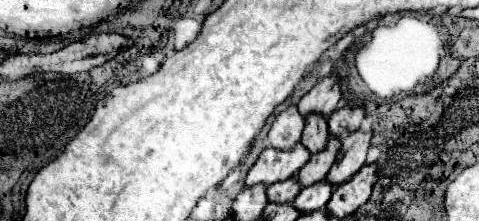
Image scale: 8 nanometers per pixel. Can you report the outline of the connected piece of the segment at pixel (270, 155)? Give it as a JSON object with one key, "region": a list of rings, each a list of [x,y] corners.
{"region":[[[298,143],[292,151],[278,151],[278,149],[264,149],[258,161],[246,175],[246,185],[272,185],[276,181],[286,181],[294,177],[310,159],[308,149]]]}

